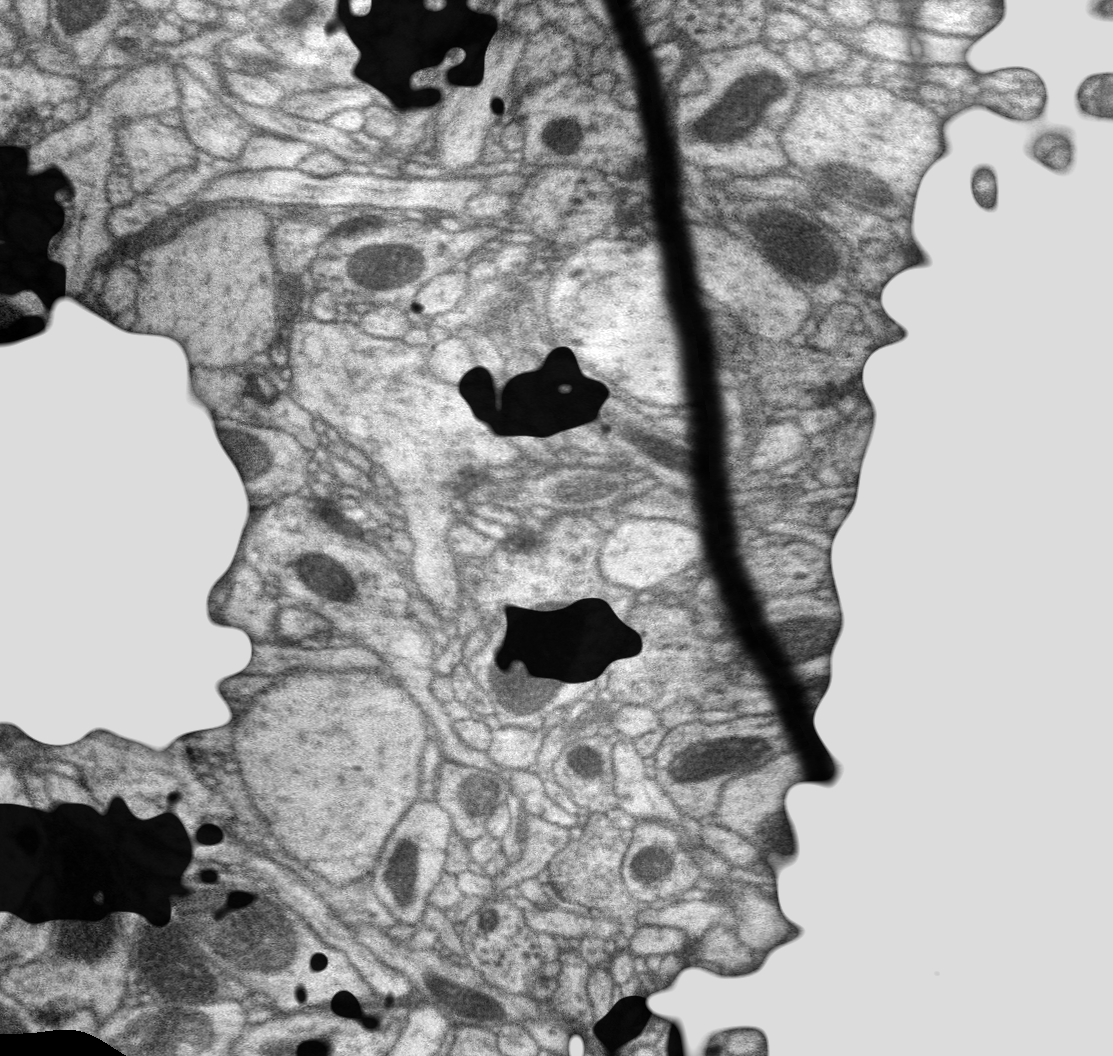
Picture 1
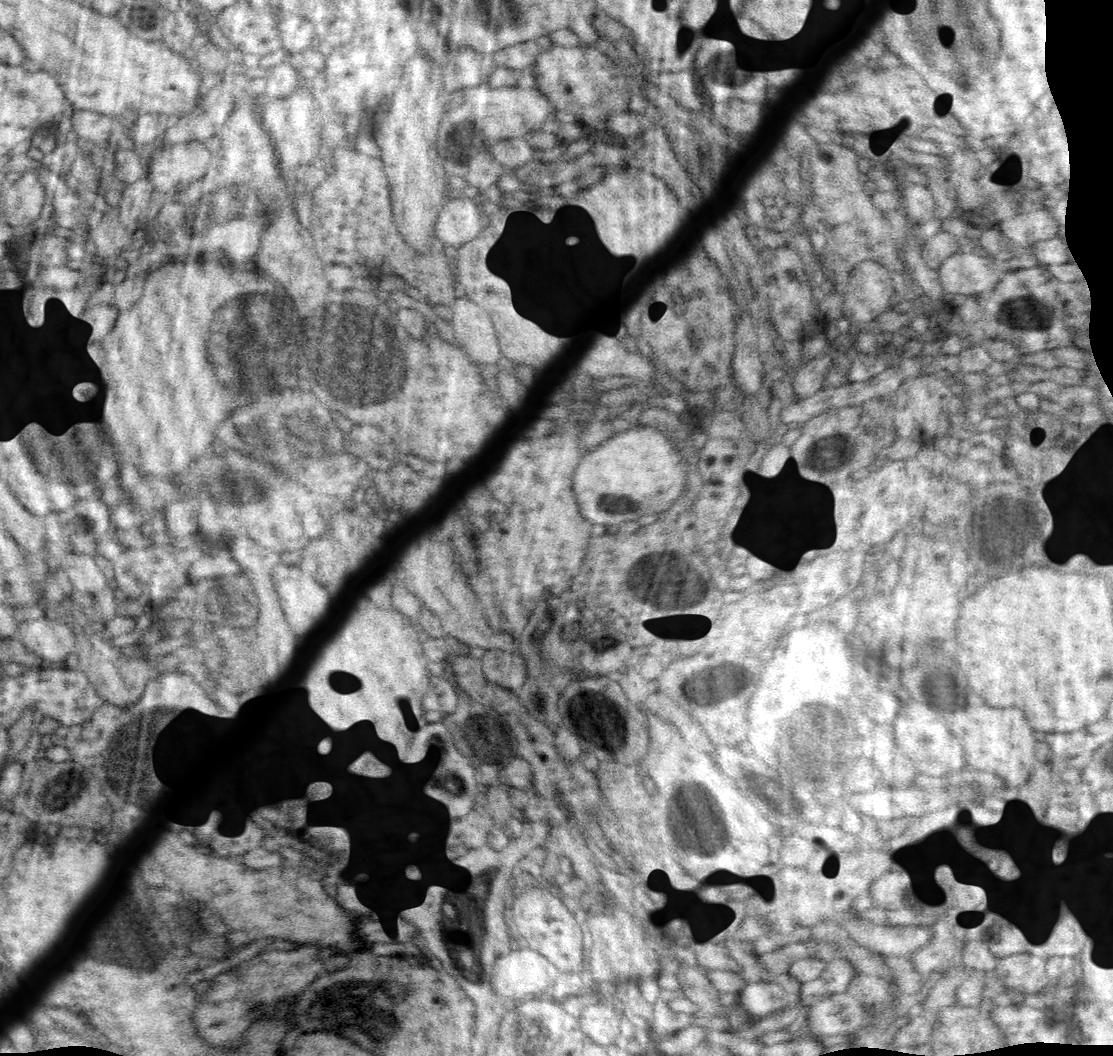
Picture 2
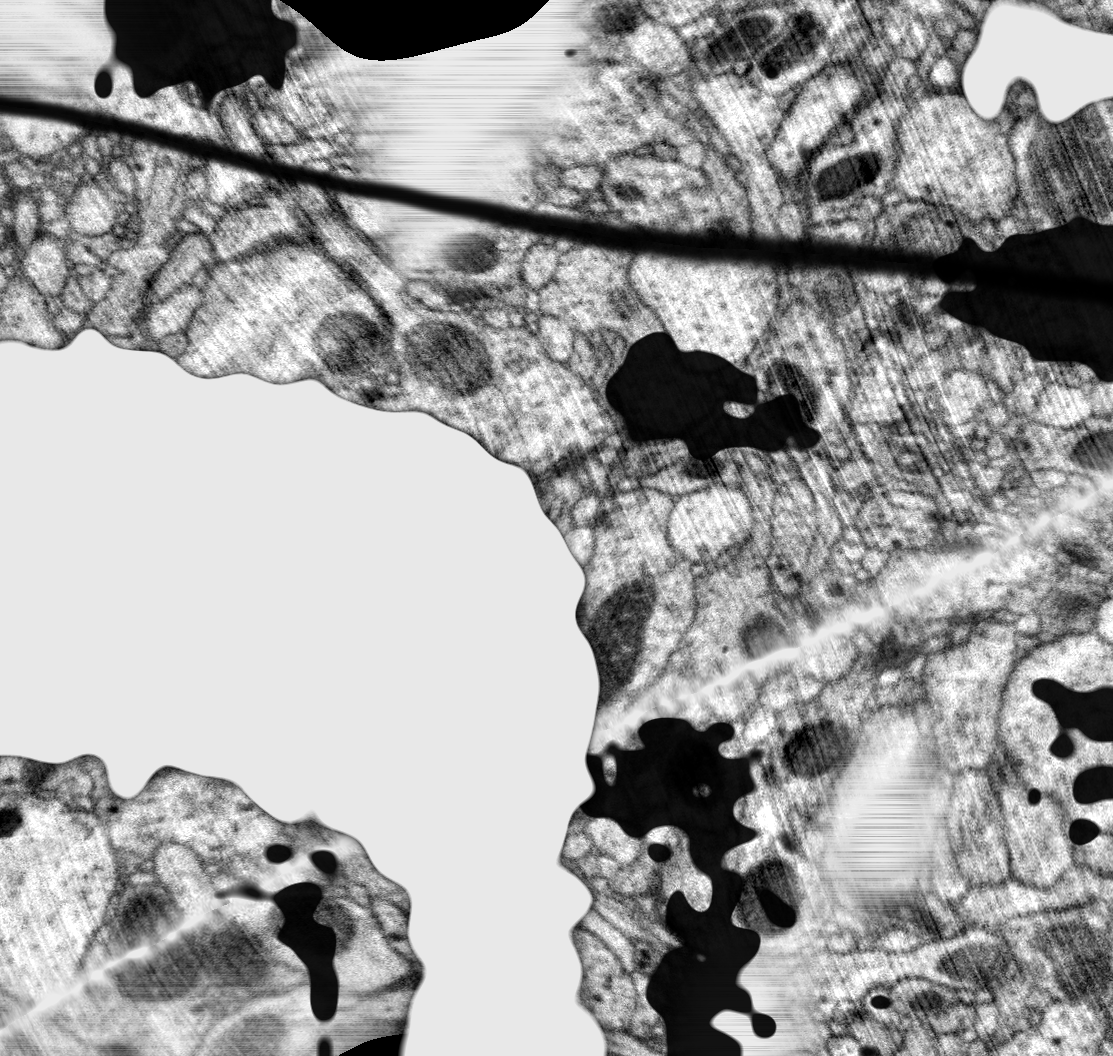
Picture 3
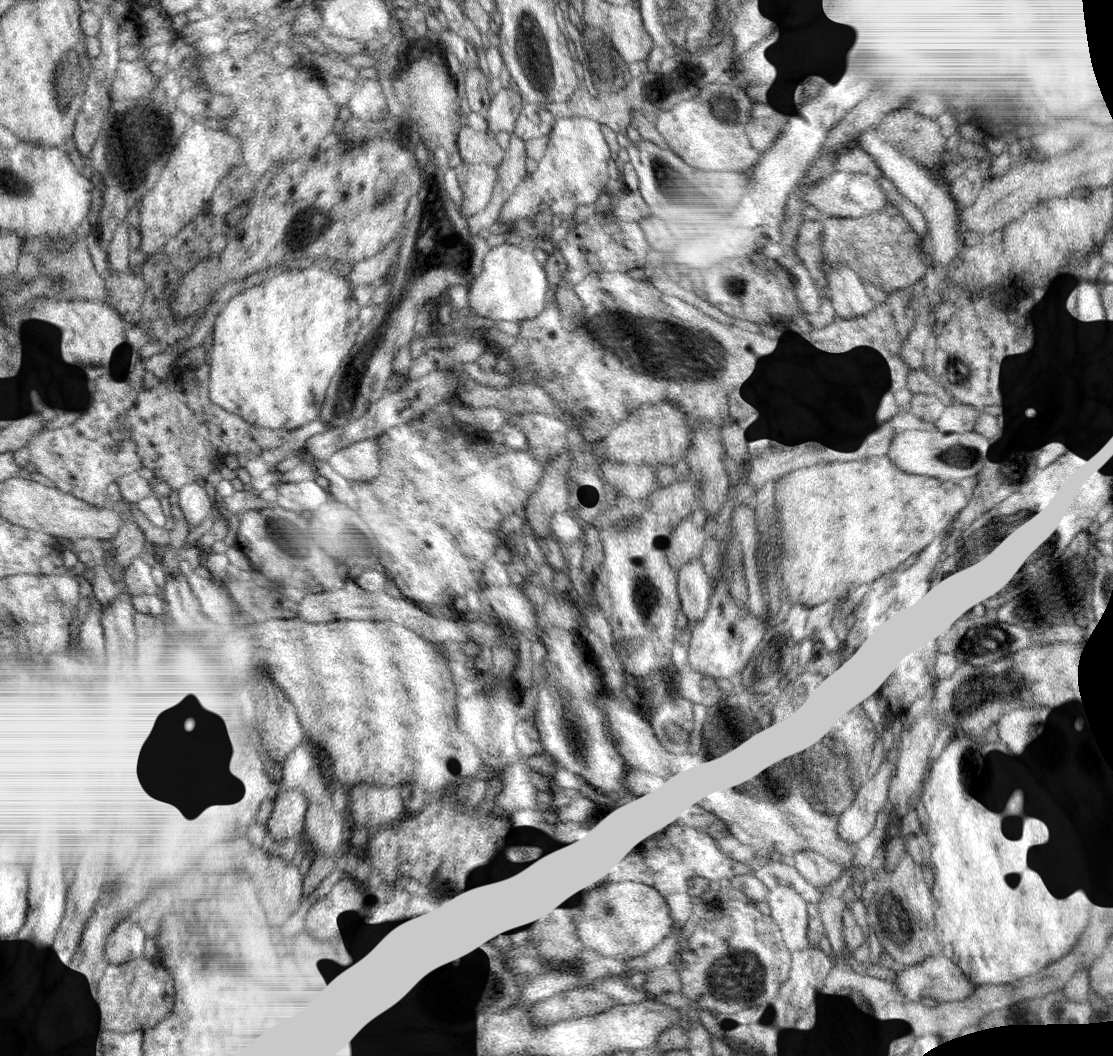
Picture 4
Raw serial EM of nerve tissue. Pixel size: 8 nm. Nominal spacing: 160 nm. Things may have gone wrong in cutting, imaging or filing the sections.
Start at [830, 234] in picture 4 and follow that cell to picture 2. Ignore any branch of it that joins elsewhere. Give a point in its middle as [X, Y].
[625, 821]

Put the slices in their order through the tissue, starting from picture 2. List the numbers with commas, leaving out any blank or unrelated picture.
2, 3, 1, 4

